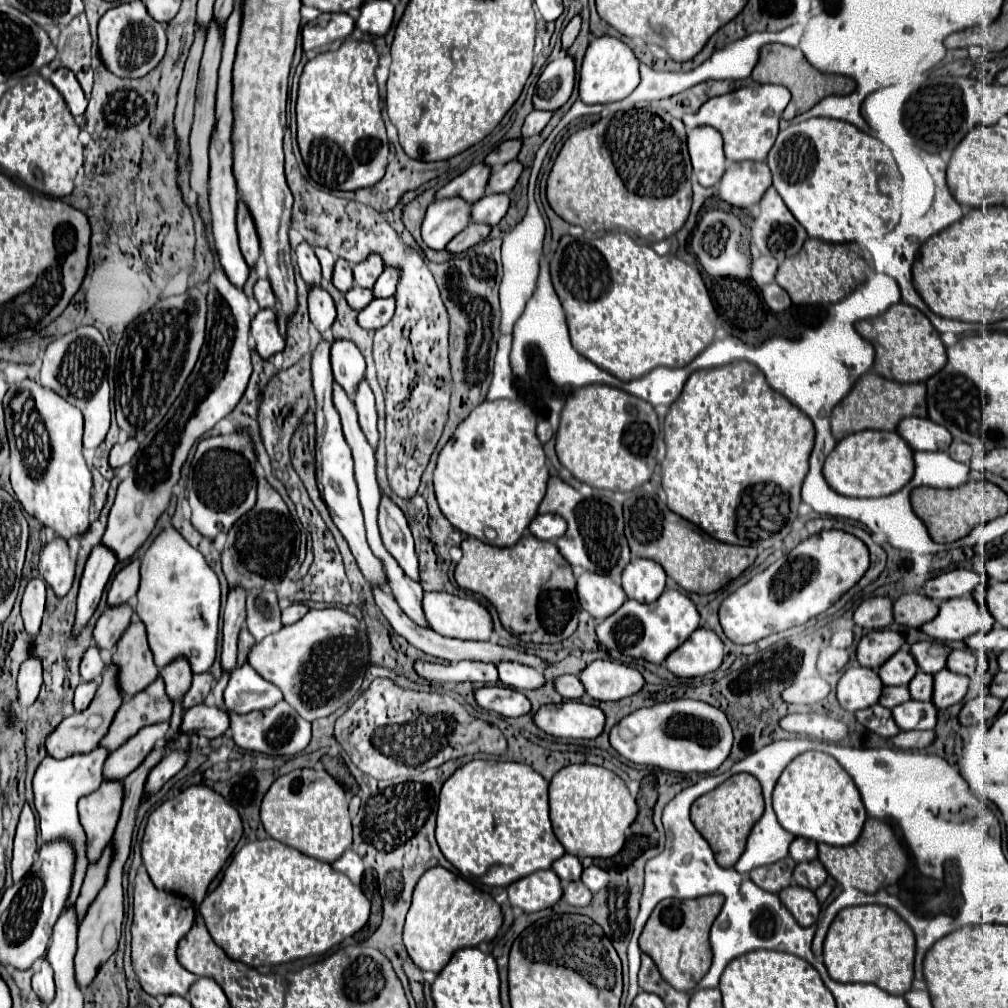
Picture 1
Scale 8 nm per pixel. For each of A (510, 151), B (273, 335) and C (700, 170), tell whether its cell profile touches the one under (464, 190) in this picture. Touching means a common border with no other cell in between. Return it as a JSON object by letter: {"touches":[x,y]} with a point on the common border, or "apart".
{"A":{"touches":[485,164]},"B":"apart","C":"apart"}

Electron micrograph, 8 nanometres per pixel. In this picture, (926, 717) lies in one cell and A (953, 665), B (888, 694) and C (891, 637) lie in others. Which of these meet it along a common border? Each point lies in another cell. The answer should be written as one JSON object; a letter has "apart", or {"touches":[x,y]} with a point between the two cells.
{"A":"apart","B":{"touches":[900,704]},"C":"apart"}

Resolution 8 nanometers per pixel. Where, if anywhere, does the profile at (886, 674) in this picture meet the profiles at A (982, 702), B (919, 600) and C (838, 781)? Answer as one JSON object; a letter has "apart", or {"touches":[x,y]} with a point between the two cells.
{"A":"apart","B":"apart","C":"apart"}

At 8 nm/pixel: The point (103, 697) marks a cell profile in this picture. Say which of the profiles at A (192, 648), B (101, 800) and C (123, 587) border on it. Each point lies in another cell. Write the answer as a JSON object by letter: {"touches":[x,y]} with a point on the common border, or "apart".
{"A":"apart","B":"apart","C":"apart"}

